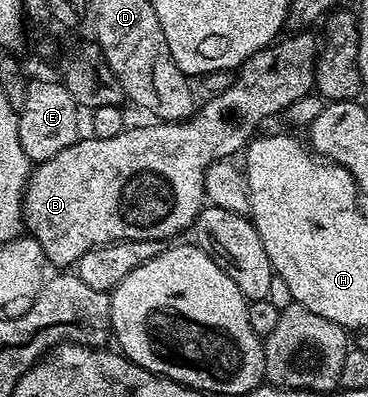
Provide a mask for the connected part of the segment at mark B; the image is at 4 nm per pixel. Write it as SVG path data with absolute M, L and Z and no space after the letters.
M301 29L255 52L236 68L234 79L218 95L211 96L202 107L200 104L194 114L180 123L153 121L150 127L130 126L110 139L78 139L63 153L36 164L25 182L21 217L24 230L42 246L46 260L57 266L54 268L69 269L81 260L83 253L107 243L169 241L172 235L188 227L190 230L206 202L205 170L218 159L229 159L237 150L238 154L258 134L257 126L264 119L287 110L314 90L319 39L313 33Z

